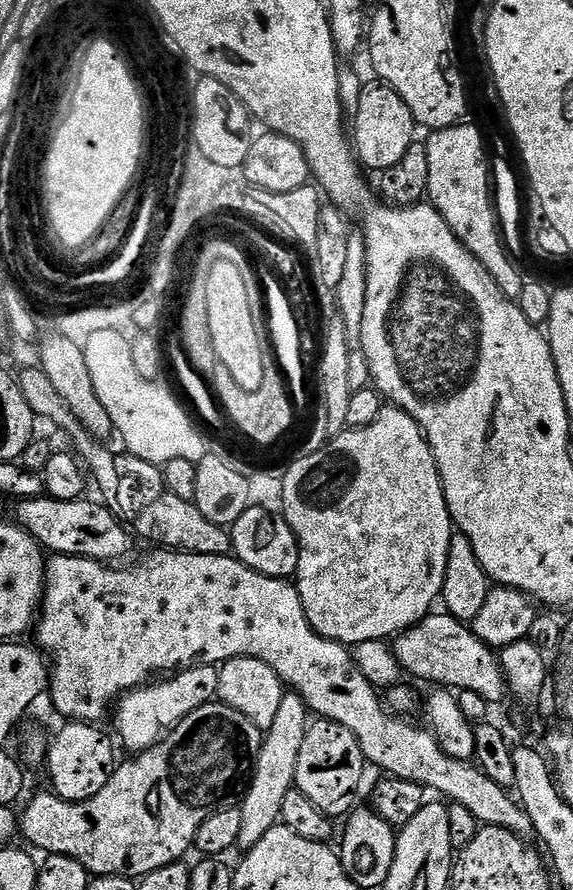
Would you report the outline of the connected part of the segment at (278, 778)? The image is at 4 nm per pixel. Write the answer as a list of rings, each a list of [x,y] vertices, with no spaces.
[[[286,692],[278,706],[274,723],[264,732],[256,767],[252,769],[248,780],[248,792],[238,804],[242,814],[242,831],[238,833],[236,848],[241,853],[258,846],[258,842],[262,842],[262,838],[266,838],[266,834],[270,834],[270,830],[280,824],[282,802],[295,785],[298,754],[302,751],[302,742],[308,733],[309,723],[310,710],[305,701],[299,693]]]

